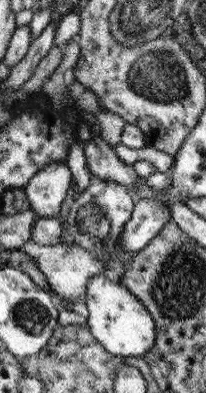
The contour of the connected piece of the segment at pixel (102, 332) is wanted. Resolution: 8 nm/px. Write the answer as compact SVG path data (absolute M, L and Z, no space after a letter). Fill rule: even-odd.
M100 272L89 278L86 302L88 308L87 325L92 336L105 351L125 359L127 357L143 357L152 350L156 342L156 323L154 323L146 305L134 293L128 292L125 287L112 283Z

